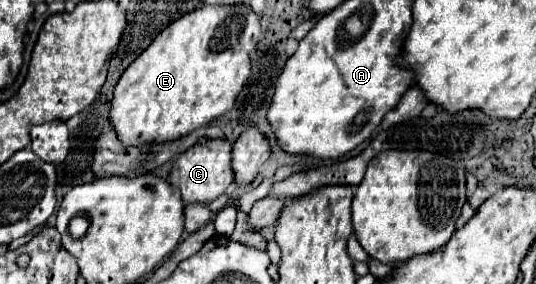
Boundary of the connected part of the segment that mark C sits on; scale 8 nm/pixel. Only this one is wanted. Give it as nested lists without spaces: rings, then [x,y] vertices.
[[[213,138],[207,144],[195,144],[189,150],[185,150],[171,168],[169,182],[181,190],[183,202],[193,204],[193,202],[213,202],[217,196],[225,194],[227,188],[233,184],[235,172],[231,172],[231,142],[225,138]]]

